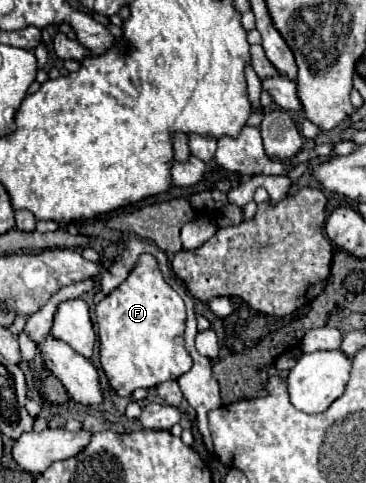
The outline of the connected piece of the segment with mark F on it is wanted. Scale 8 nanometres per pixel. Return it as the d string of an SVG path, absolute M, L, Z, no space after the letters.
M142 254L128 278L96 304L96 322L100 362L118 396L130 396L136 388L154 388L162 382L178 380L192 368L192 358L184 348L186 306L166 284L152 254Z

